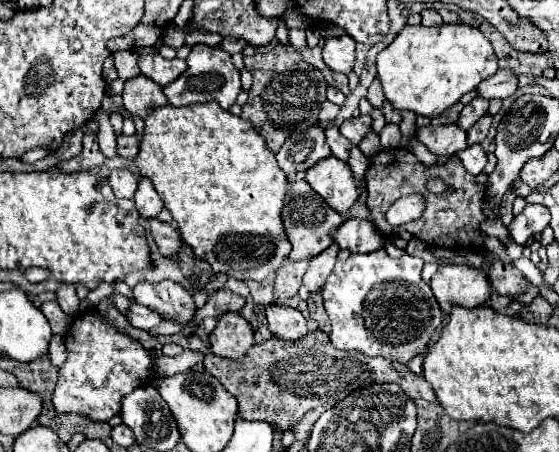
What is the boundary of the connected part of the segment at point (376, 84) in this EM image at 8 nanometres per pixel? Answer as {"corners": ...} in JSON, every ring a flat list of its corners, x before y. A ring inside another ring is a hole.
{"corners":[[376,77,368,89,368,95,366,99,372,103,372,107,382,107,382,101,384,101,384,91,382,91,382,85,380,85,380,79]]}

